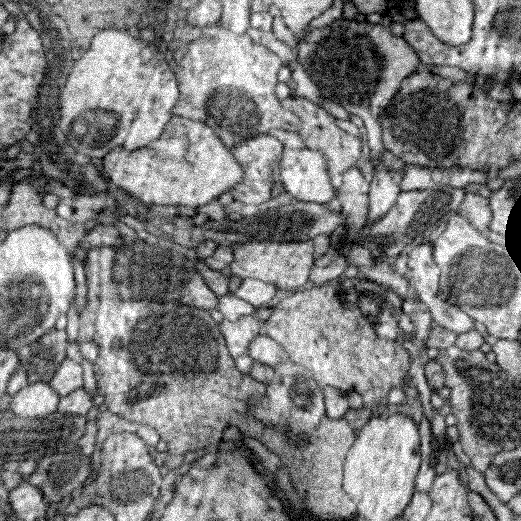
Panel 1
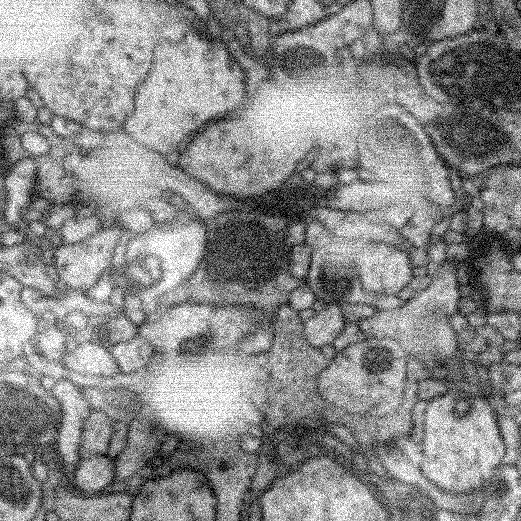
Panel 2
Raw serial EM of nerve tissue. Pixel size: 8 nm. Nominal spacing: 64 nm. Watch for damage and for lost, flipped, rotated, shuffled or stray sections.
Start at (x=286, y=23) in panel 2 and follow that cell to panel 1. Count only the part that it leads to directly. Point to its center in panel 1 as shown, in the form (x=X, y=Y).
(x=235, y=6)

